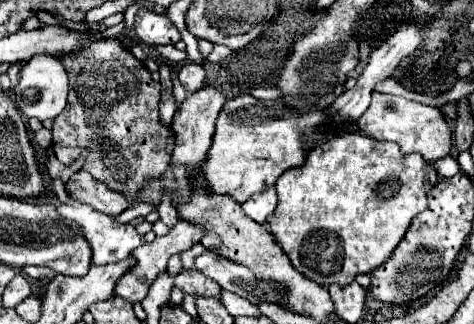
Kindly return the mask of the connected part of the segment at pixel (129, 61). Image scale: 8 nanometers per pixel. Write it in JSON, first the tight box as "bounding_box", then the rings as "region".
{"bounding_box":[52,40,176,198],"region":[[[98,40],[90,44],[84,50],[78,50],[76,54],[62,54],[58,56],[62,60],[68,78],[70,78],[70,96],[66,110],[54,120],[52,128],[52,150],[56,158],[62,164],[72,164],[80,158],[82,148],[90,148],[90,156],[84,164],[84,170],[90,170],[94,178],[100,178],[100,182],[106,182],[112,190],[122,190],[128,198],[134,198],[142,186],[154,178],[158,178],[160,172],[164,172],[170,166],[172,150],[176,146],[174,130],[170,126],[164,126],[160,122],[158,102],[162,86],[160,82],[154,82],[150,78],[148,68],[144,62],[134,58],[128,48],[124,48],[118,40]]]}

